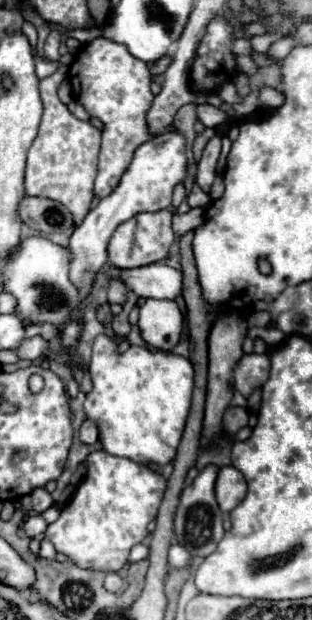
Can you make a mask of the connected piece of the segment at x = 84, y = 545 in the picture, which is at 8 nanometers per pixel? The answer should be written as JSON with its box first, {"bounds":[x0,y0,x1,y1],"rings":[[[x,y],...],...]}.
{"bounds":[44,451,166,571],"rings":[[[106,451],[90,453],[86,465],[86,479],[76,489],[72,501],[60,511],[60,517],[48,525],[44,537],[80,569],[120,571],[128,563],[130,549],[148,535],[146,527],[158,515],[166,479],[146,465]]]}

